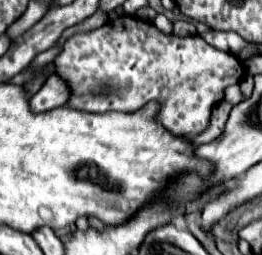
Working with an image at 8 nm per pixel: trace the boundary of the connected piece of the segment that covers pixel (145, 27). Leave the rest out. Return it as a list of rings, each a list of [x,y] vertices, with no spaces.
[[[117,16],[91,32],[73,34],[61,54],[55,58],[55,72],[63,82],[67,82],[71,90],[71,100],[65,106],[83,110],[83,112],[135,112],[145,106],[149,100],[161,102],[159,120],[161,124],[177,136],[197,136],[209,126],[209,116],[215,104],[223,100],[225,88],[231,84],[239,84],[245,76],[243,62],[235,58],[235,54],[221,52],[209,46],[199,36],[177,36],[163,34],[151,22],[135,20],[133,16]]]

